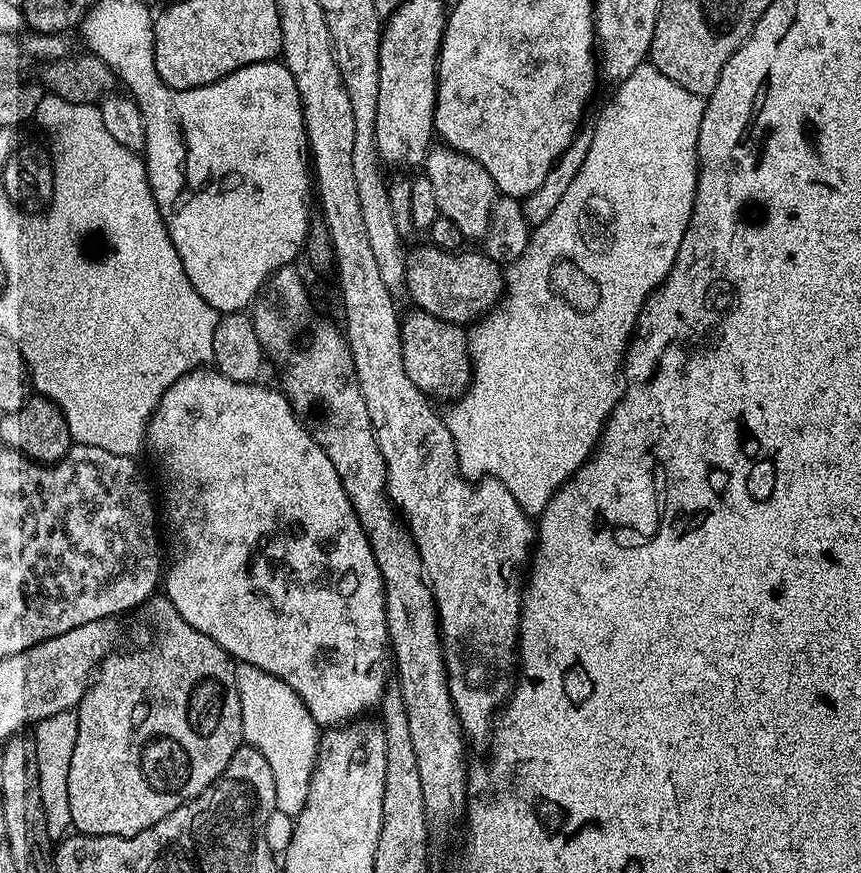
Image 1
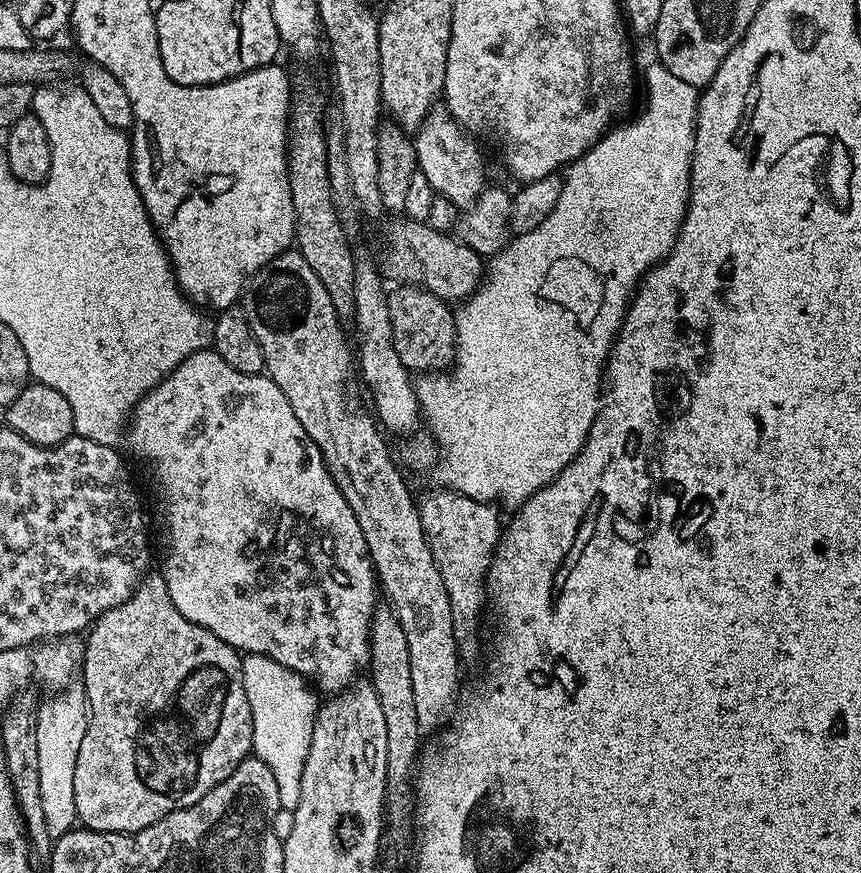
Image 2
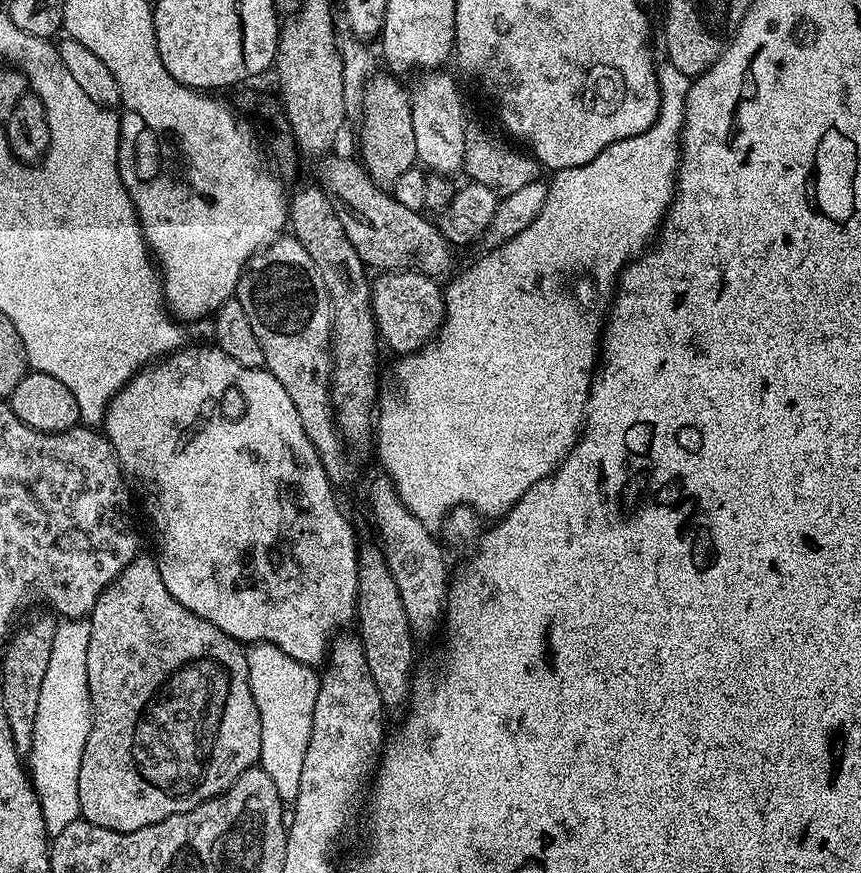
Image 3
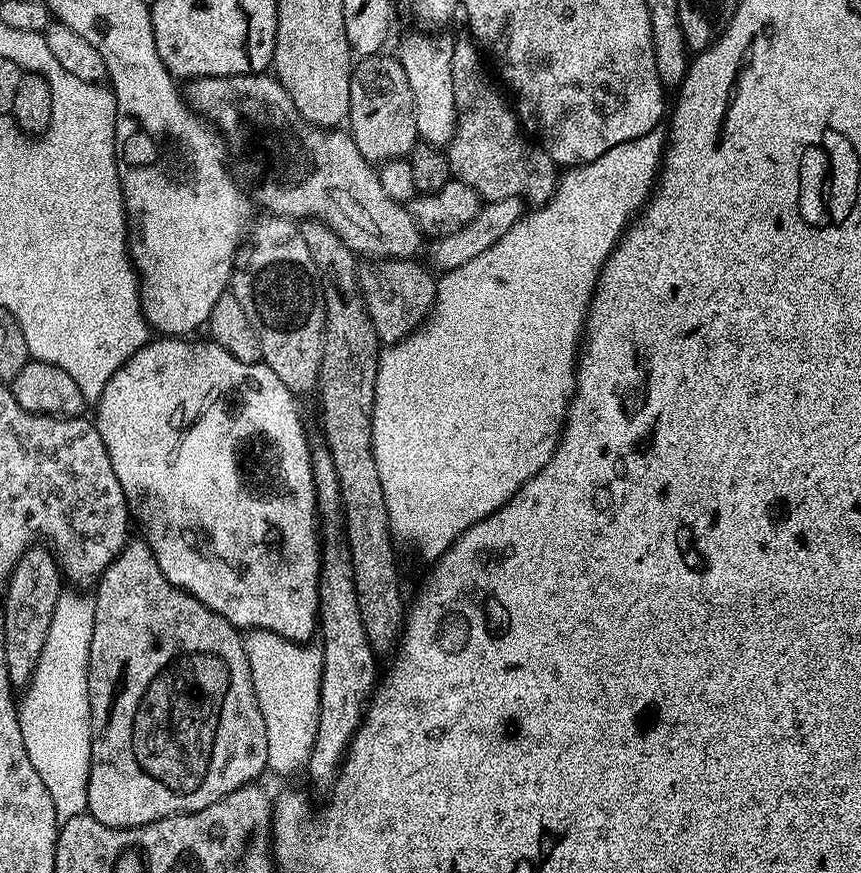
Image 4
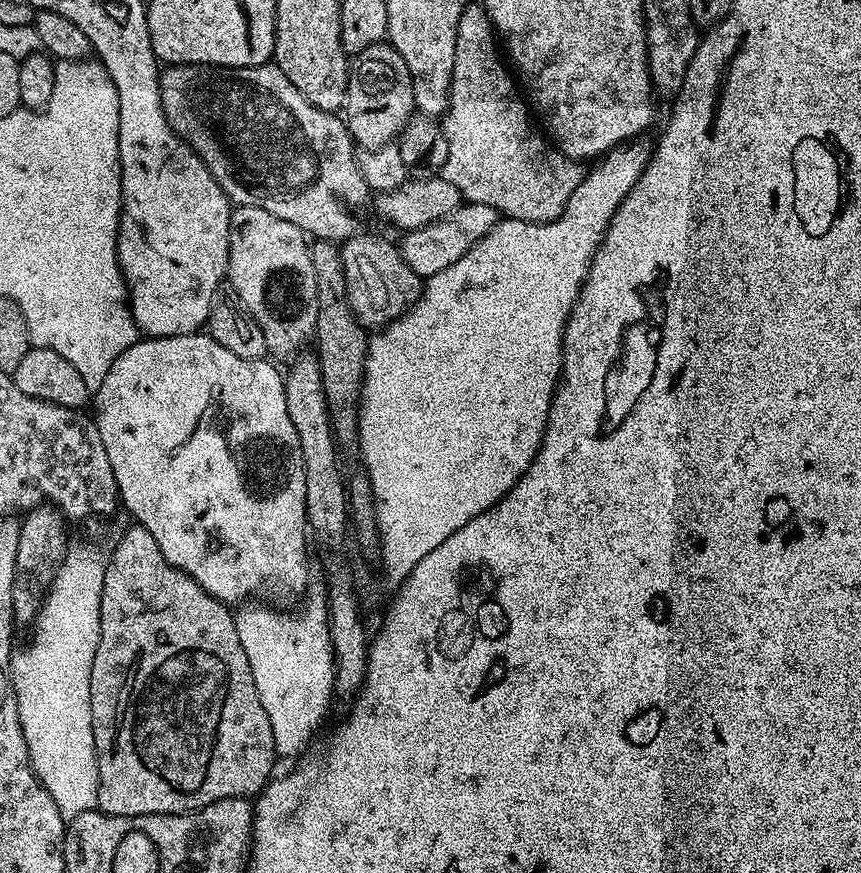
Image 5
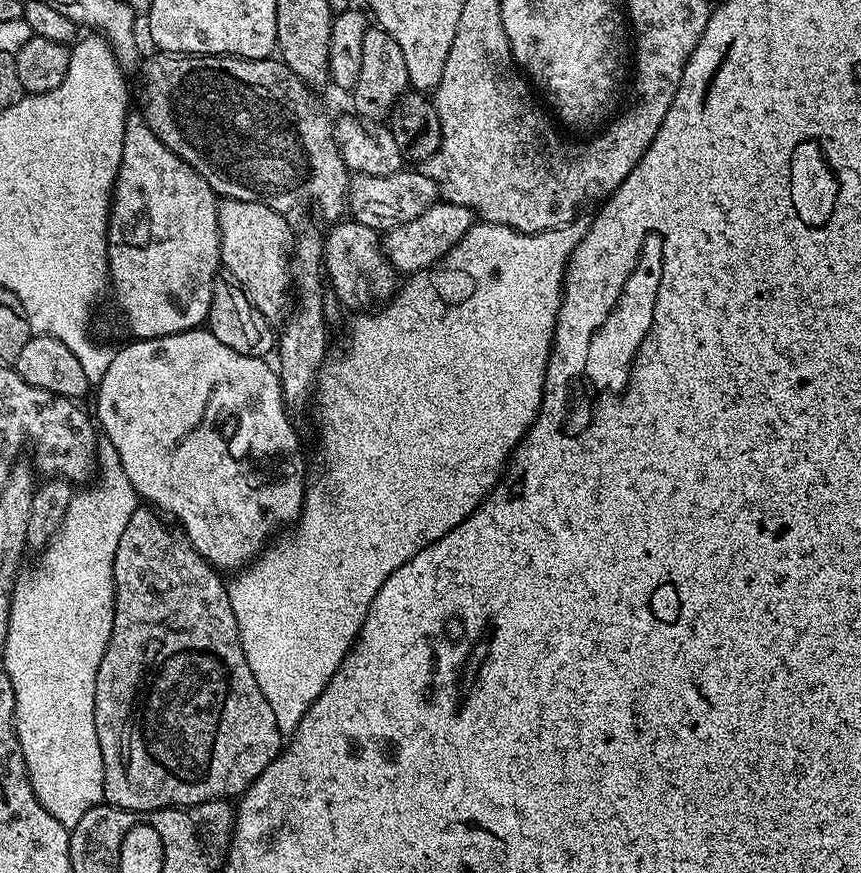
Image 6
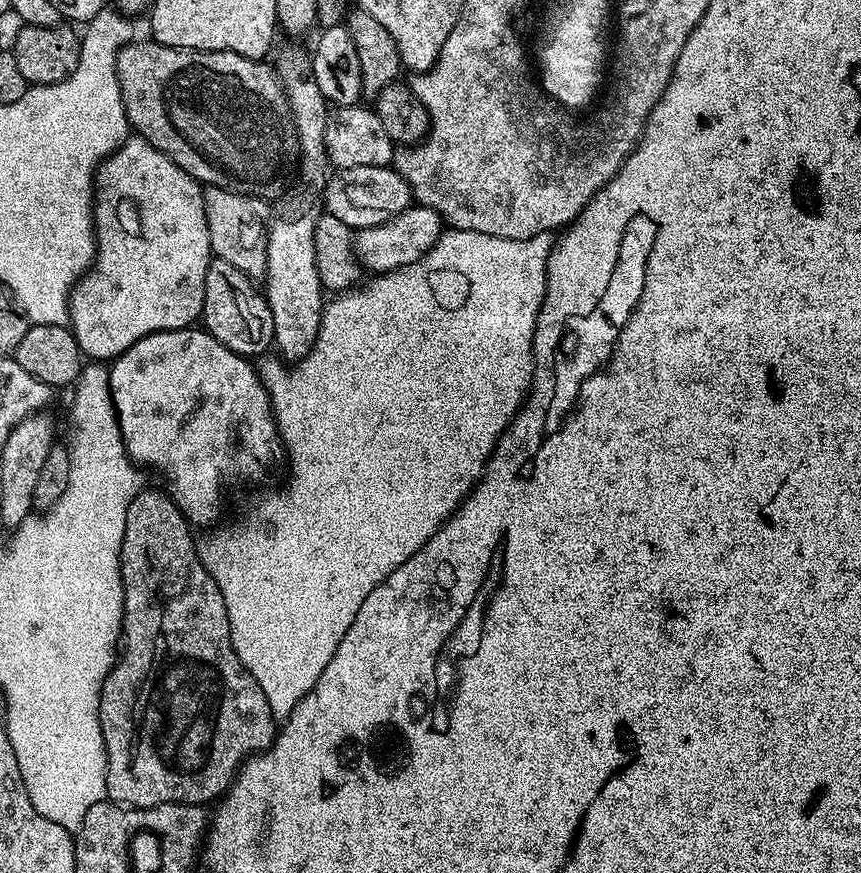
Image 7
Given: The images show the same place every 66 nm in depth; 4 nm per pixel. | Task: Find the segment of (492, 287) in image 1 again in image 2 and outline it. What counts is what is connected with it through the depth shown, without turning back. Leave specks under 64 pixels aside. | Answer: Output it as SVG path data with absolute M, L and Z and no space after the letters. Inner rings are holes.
M407 218L393 220L396 221L388 228L388 249L384 252L384 264L382 260L382 272L389 281L392 279L396 280L392 282L400 284L415 284L417 288L424 288L445 302L463 302L479 288L484 279L486 264L470 246L466 246L455 235L434 230L425 221Z

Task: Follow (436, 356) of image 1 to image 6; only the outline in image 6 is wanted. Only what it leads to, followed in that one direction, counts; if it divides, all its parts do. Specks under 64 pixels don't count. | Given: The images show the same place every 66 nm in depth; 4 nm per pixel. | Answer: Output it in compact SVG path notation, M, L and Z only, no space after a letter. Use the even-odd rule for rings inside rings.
M351 218L341 219L329 228L332 229L325 231L322 236L322 272L327 283L328 280L332 283L331 295L335 296L345 309L360 308L356 310L372 310L391 300L396 295L398 273L384 257L381 233L370 226L362 226L362 222Z

